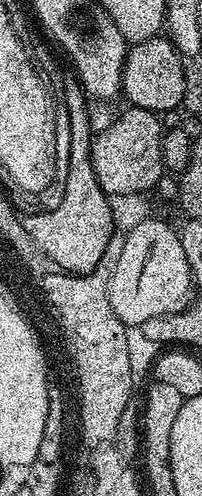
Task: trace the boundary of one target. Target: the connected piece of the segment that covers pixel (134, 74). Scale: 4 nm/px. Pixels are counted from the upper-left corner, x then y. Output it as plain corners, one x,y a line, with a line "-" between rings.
158,35
128,46
121,76
121,93
126,102
158,115
166,115
181,105
185,97
185,65
168,36

